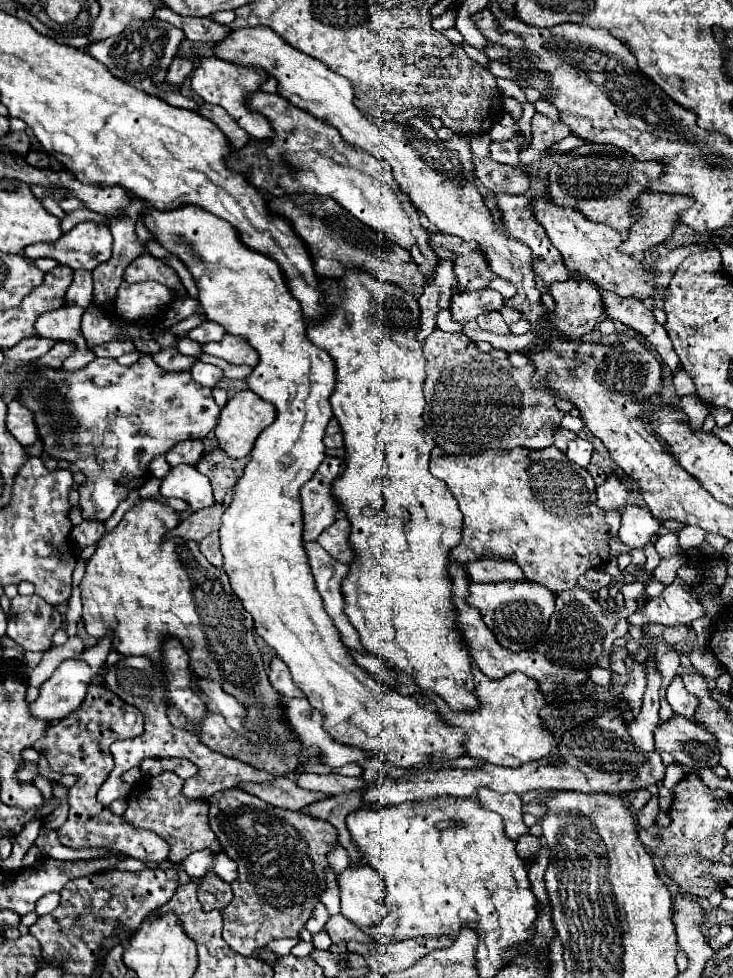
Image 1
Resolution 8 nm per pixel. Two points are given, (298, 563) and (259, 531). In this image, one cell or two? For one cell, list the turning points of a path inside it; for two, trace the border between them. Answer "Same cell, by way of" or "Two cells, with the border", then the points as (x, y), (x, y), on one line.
Same cell, by way of (281, 545)

